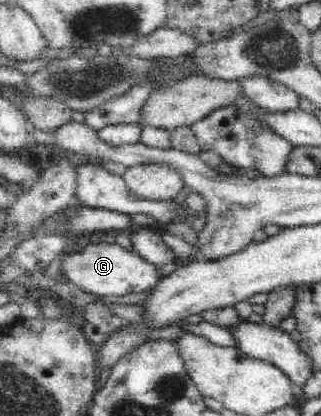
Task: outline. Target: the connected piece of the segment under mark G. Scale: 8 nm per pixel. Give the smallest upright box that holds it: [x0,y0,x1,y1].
[60,243,159,297]

